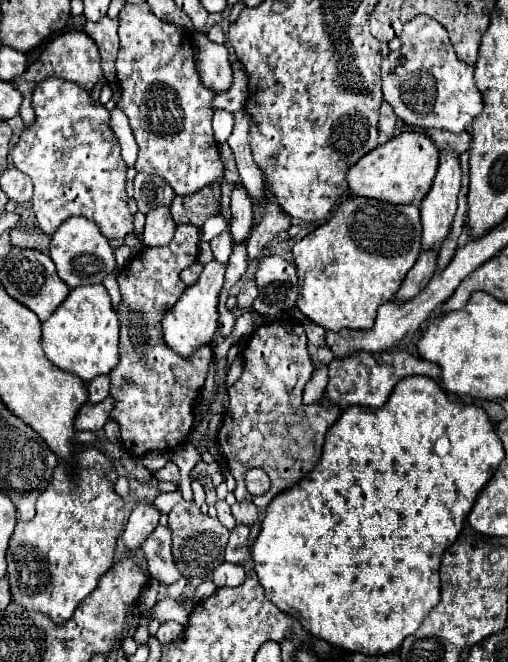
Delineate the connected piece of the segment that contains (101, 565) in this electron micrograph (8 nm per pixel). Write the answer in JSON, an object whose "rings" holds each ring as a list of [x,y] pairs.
{"rings":[[[85,448],[75,454],[75,470],[57,466],[51,486],[37,498],[35,518],[27,522],[17,522],[9,542],[7,580],[11,584],[13,602],[23,606],[25,610],[35,610],[49,616],[55,624],[63,624],[71,618],[79,602],[95,590],[99,578],[113,566],[115,542],[123,530],[125,520],[123,500],[113,490],[115,480],[117,472],[113,462],[109,462],[107,456],[95,448]]]}

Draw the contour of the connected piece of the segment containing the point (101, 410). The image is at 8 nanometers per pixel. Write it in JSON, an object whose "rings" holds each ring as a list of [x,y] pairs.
{"rings":[[[109,396],[99,404],[85,404],[81,406],[81,410],[77,412],[75,418],[75,428],[77,430],[93,430],[93,432],[101,432],[105,422],[109,420],[111,410],[115,408],[115,400]]]}

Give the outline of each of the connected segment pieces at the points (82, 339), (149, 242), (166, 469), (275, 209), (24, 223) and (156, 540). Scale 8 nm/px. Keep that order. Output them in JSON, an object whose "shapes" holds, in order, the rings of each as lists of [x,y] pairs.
{"shapes":[[[[85,284],[69,292],[49,320],[43,322],[43,350],[47,358],[53,360],[61,370],[79,376],[83,382],[89,382],[99,374],[109,374],[119,364],[119,318],[111,308],[111,300],[103,284]]],[[[157,208],[147,214],[145,232],[143,232],[143,244],[147,248],[153,246],[167,246],[173,238],[175,222],[169,214],[169,208]]],[[[167,462],[161,470],[157,470],[157,472],[155,472],[155,478],[165,480],[165,482],[173,482],[175,486],[179,486],[181,474],[179,474],[179,468],[177,468],[173,462]]],[[[267,192],[267,208],[263,214],[263,220],[253,228],[253,234],[247,242],[247,256],[249,260],[255,260],[261,256],[261,250],[279,234],[281,230],[289,228],[289,216],[281,214],[281,208],[277,206],[275,198]]],[[[27,208],[21,216],[17,226],[11,230],[11,244],[19,248],[37,248],[41,252],[49,250],[51,238],[47,234],[41,234],[31,208]]],[[[157,526],[153,534],[149,534],[141,550],[145,554],[145,560],[149,564],[149,574],[153,578],[165,584],[173,584],[181,578],[181,572],[175,568],[171,556],[171,530],[167,526]]]]}

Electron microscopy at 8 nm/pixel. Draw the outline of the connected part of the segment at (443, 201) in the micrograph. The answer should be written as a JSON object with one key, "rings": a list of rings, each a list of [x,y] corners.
{"rings":[[[441,150],[441,162],[437,176],[433,180],[431,190],[421,202],[421,224],[423,224],[423,236],[421,236],[421,248],[439,252],[443,240],[449,236],[455,212],[457,212],[457,194],[461,186],[461,168],[459,168],[459,156],[453,150]]]}

